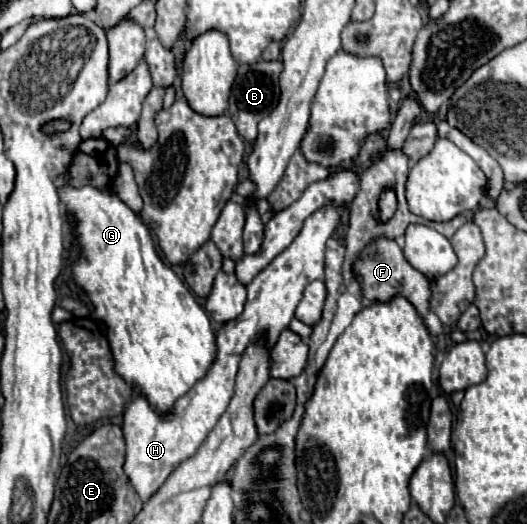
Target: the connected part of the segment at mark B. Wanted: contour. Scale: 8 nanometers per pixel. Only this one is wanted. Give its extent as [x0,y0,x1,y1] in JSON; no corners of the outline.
[228,61,282,141]

